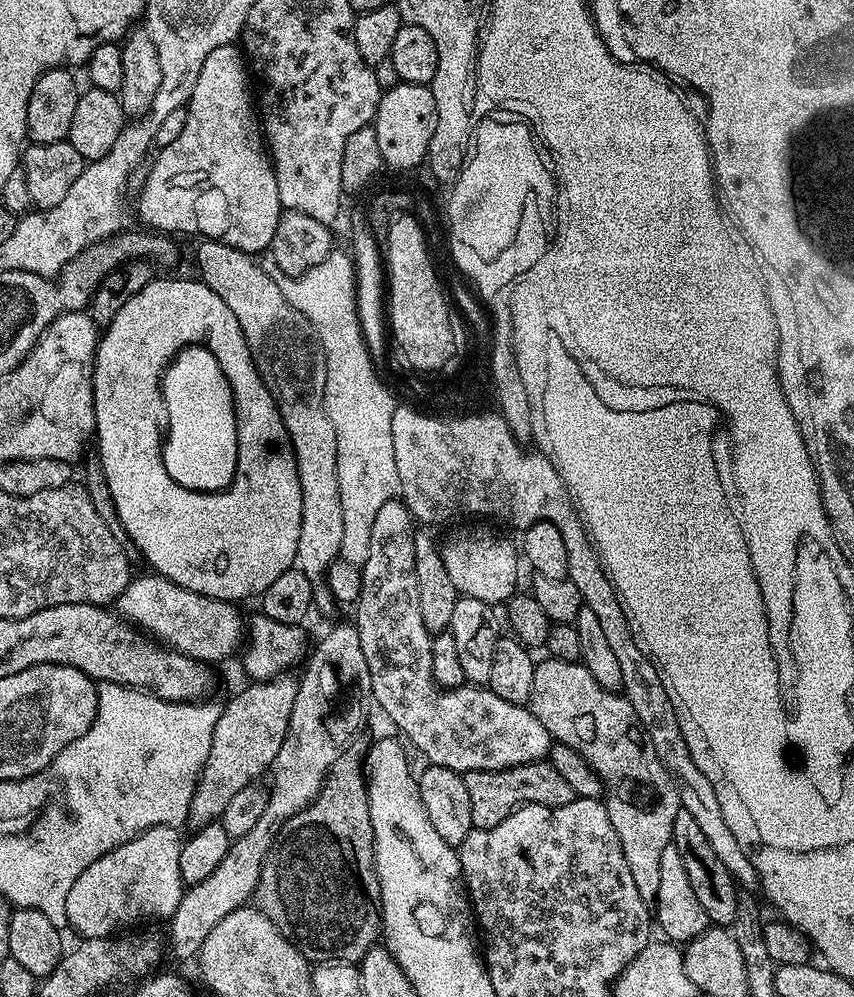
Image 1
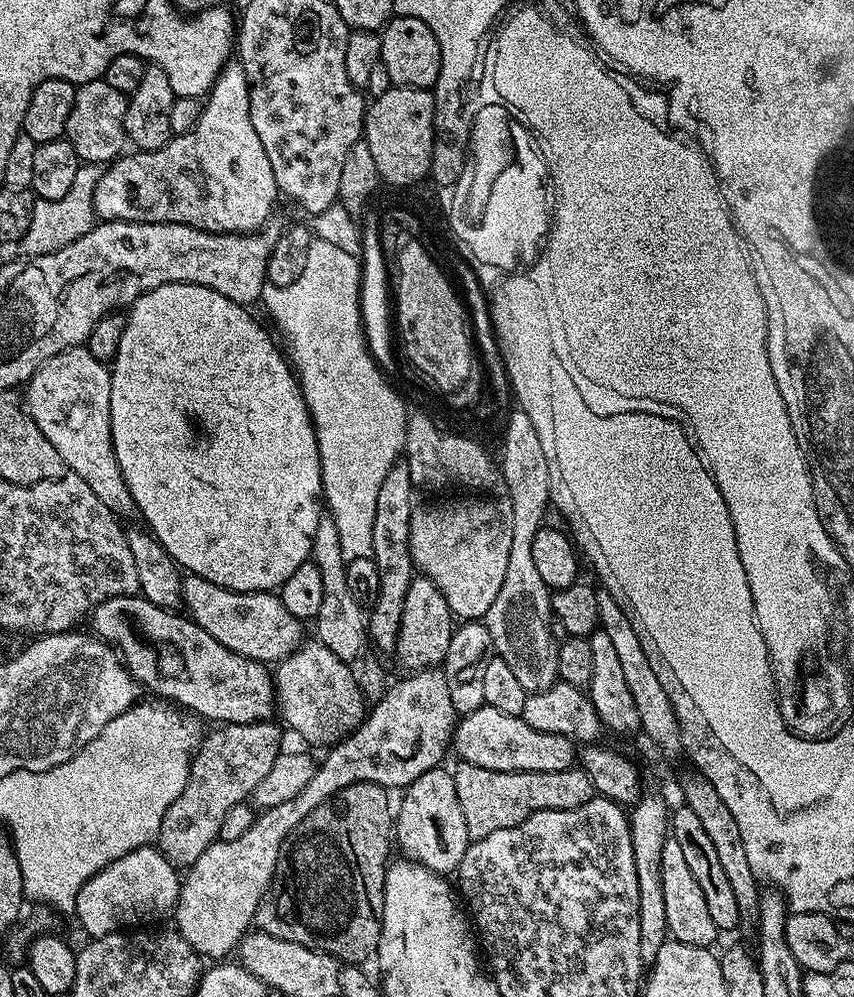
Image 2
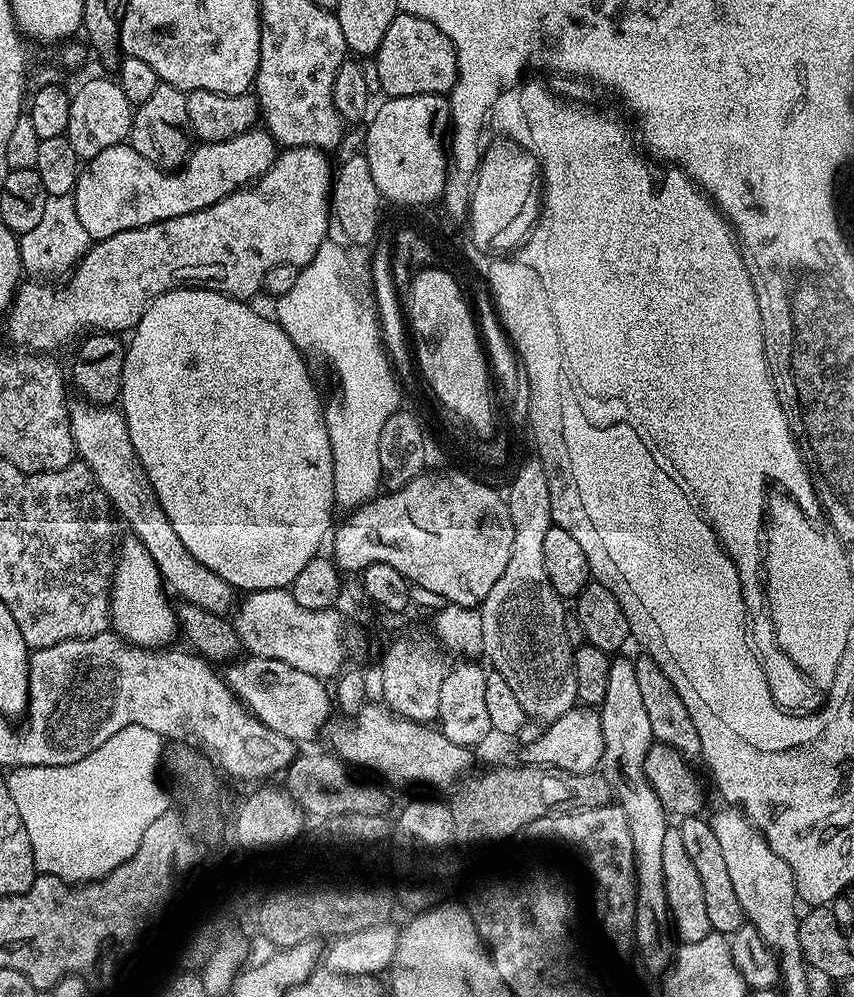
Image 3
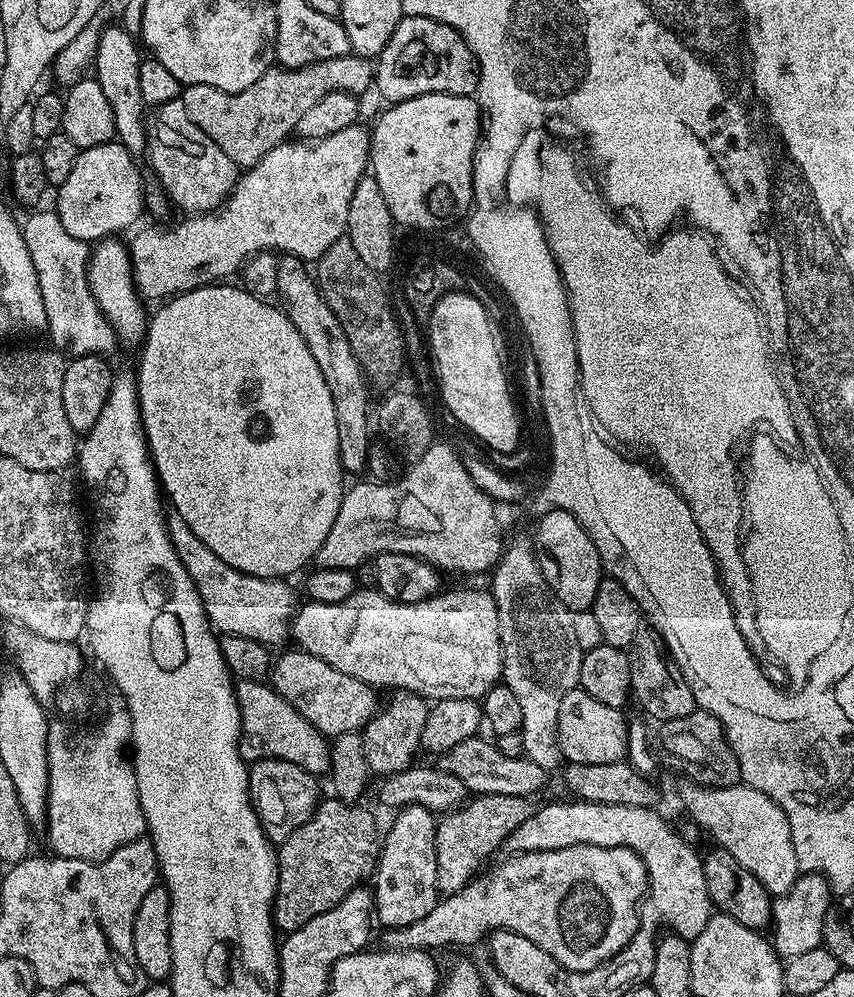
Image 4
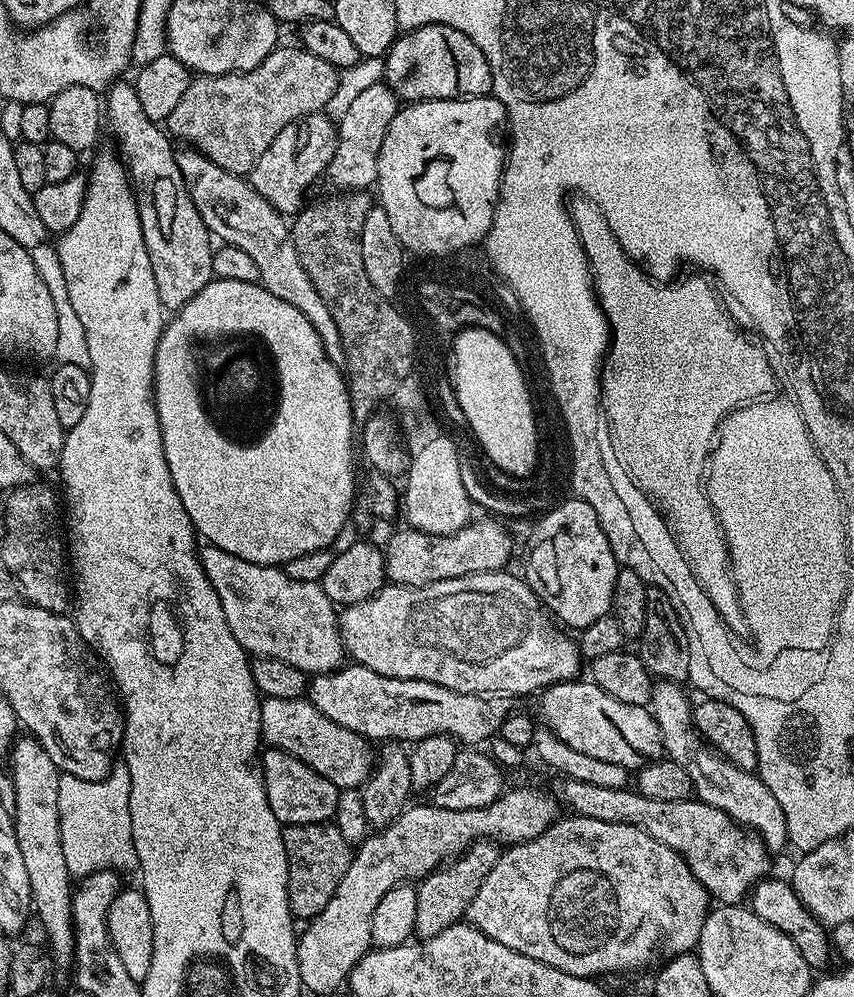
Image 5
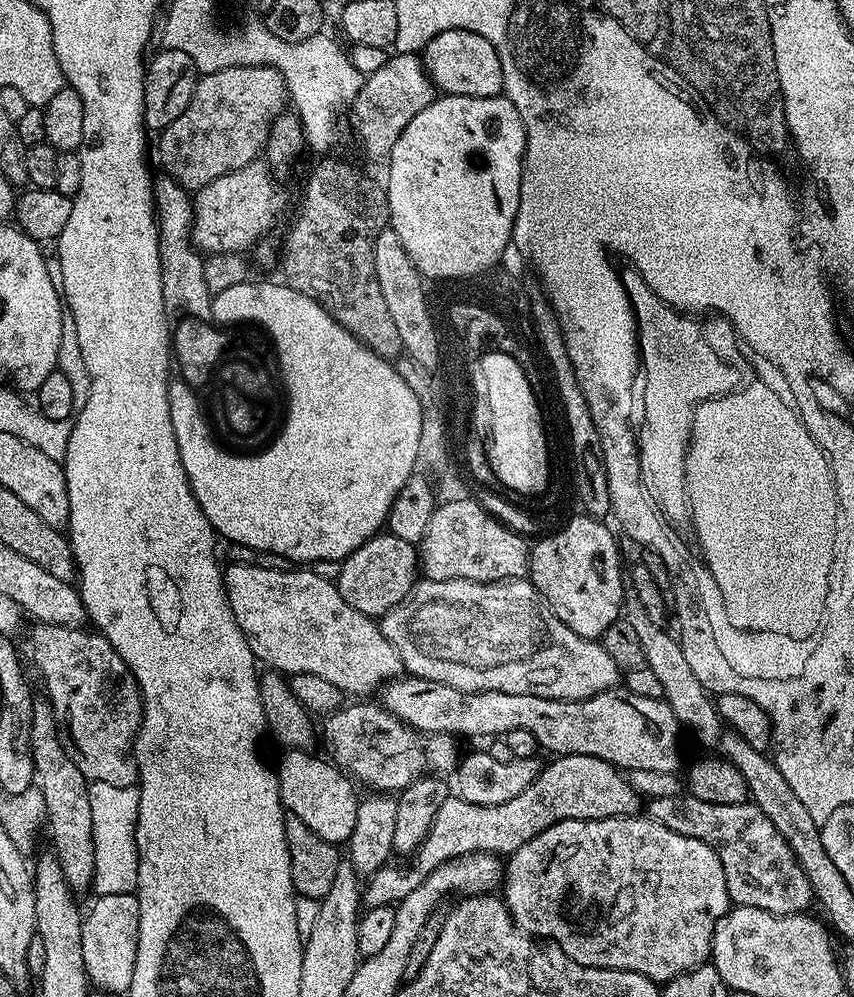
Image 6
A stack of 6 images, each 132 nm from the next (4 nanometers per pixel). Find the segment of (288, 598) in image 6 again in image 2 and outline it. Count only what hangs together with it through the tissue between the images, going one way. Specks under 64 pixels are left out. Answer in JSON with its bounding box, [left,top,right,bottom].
[26,347,136,517]

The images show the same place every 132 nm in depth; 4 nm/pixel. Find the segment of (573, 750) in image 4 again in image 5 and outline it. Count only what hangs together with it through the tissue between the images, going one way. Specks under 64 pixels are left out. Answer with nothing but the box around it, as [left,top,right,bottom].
[539,679,665,770]

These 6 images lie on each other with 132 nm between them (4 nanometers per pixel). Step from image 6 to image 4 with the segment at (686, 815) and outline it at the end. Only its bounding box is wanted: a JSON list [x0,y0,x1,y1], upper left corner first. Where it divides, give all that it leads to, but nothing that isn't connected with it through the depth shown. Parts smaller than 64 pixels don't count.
[439,735,546,798]

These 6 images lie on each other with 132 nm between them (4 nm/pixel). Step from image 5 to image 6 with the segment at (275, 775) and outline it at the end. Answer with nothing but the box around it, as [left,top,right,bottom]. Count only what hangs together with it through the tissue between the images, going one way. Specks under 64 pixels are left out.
[275,748,358,845]

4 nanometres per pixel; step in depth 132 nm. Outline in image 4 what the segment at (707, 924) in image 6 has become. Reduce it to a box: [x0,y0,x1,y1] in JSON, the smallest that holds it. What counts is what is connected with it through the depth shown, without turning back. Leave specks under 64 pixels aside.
[383,844,649,972]

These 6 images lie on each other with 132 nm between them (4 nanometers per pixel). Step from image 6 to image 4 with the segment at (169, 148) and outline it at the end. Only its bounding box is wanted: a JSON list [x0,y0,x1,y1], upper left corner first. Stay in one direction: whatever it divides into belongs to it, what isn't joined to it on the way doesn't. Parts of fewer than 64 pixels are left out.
[182,54,374,170]

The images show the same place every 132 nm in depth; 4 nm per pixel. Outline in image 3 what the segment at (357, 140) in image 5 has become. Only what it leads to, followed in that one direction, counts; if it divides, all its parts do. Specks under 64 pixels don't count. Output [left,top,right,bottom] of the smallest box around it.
[6,148,334,353]

